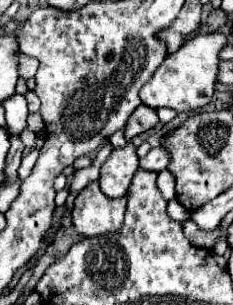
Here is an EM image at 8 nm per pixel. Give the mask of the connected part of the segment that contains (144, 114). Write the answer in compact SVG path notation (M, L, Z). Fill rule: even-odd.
M140 105L138 109L134 109L134 113L126 121L126 127L124 127L126 141L130 141L134 135L140 135L140 133L152 129L156 123L158 123L156 111L146 107L146 105Z

